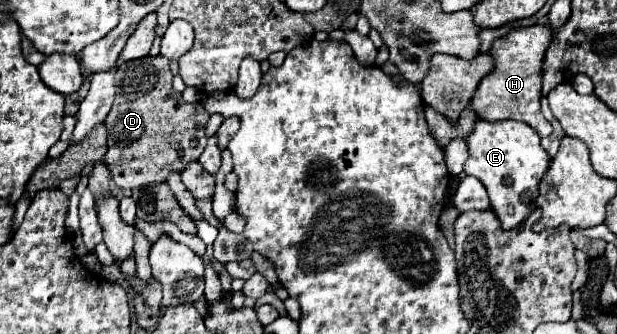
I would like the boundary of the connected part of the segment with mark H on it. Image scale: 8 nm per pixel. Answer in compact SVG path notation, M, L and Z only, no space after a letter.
M529 25L529 27L515 27L507 35L495 39L491 45L491 57L495 69L481 79L479 87L475 89L469 105L477 119L485 121L501 121L501 119L517 119L531 125L539 137L551 135L551 125L545 121L539 109L541 101L541 63L543 55L551 43L551 31L545 25Z

